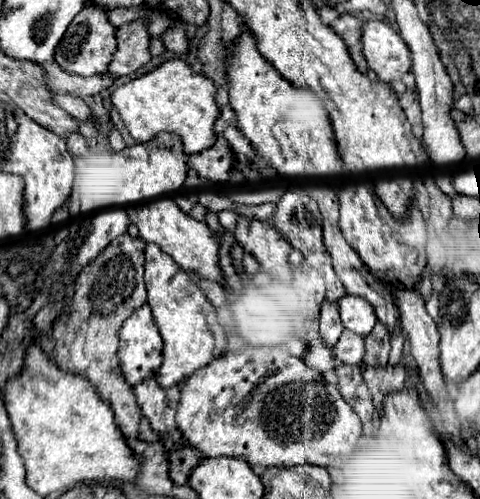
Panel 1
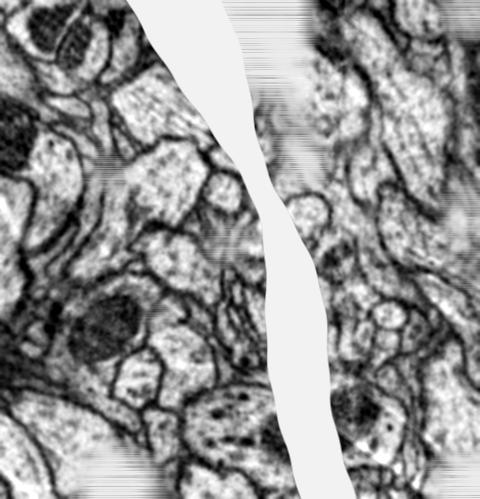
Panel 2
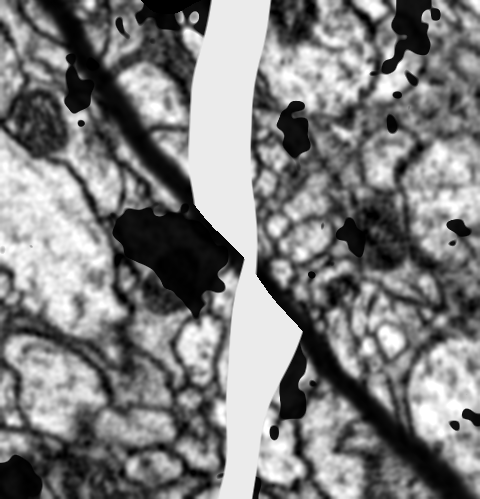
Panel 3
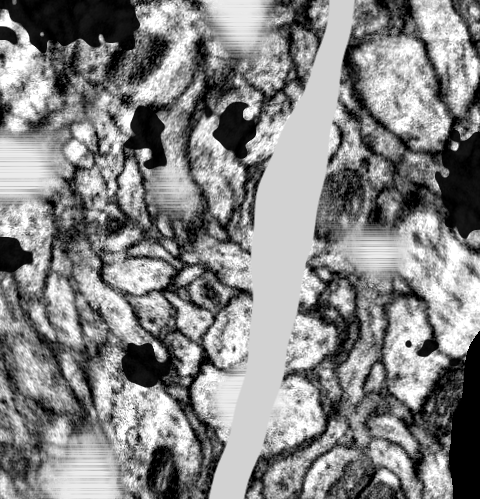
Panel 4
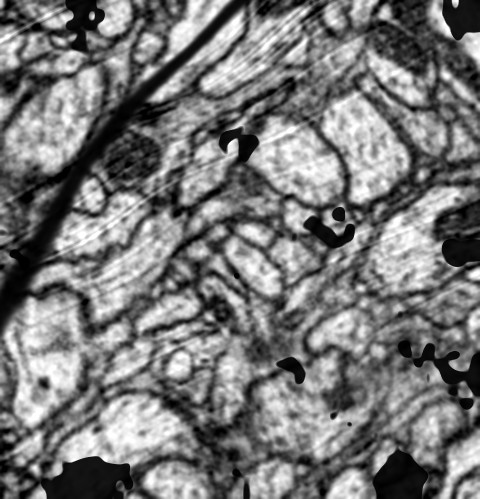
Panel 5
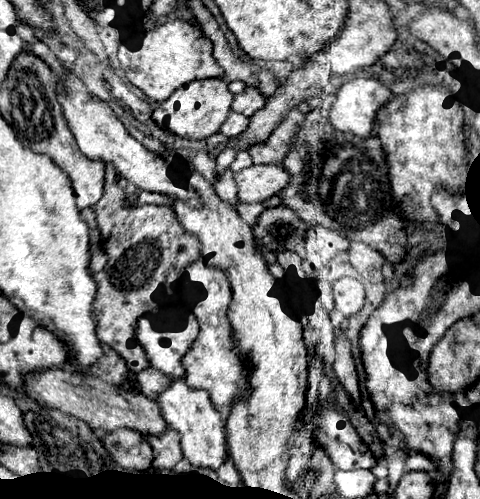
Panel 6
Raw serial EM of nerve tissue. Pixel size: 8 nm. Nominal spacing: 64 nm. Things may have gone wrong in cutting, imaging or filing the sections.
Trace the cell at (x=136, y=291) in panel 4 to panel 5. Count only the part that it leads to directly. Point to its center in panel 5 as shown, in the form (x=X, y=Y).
(x=250, y=266)

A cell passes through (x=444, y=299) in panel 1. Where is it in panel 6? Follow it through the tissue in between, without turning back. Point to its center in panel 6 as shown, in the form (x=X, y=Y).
(x=457, y=363)

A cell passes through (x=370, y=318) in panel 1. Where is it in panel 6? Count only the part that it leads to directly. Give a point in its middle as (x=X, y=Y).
(x=350, y=294)

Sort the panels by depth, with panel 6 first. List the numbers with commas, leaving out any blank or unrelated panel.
6, 3, 5, 4, 2, 1

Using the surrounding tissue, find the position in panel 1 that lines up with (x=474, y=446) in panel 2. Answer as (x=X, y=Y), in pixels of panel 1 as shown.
(x=425, y=479)

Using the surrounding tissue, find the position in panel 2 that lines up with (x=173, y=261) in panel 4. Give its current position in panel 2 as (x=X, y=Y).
(x=231, y=262)

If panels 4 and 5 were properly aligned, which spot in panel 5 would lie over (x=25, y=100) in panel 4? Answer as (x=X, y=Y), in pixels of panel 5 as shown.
(x=140, y=433)

